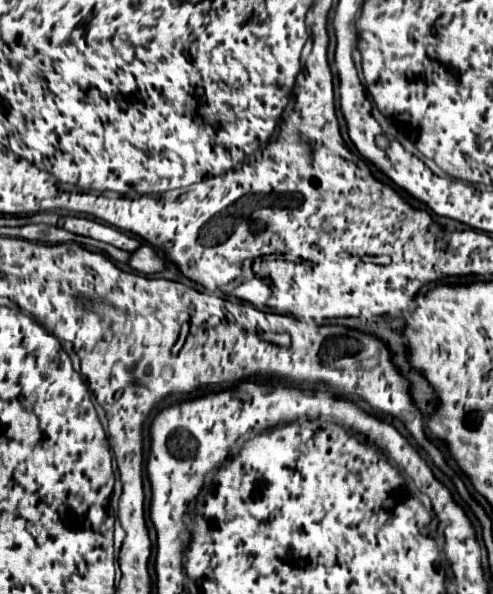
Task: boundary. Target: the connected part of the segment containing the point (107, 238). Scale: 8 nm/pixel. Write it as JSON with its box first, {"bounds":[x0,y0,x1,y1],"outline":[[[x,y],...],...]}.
{"bounds":[87,218,141,252],"outline":[[[87,218],[87,236],[101,240],[101,242],[107,242],[107,244],[113,244],[121,250],[129,250],[129,252],[133,252],[135,248],[141,246],[141,242],[137,238],[131,238],[131,236],[123,234],[121,230],[115,230],[111,226],[105,226],[105,224],[89,220],[89,218]]]}

